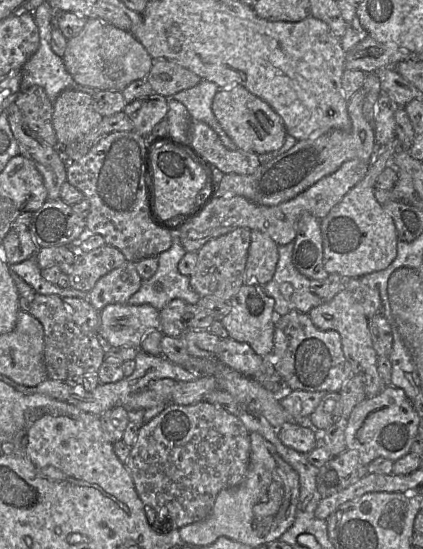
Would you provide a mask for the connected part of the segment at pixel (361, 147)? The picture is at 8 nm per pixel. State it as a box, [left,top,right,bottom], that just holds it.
[217,87,376,206]

